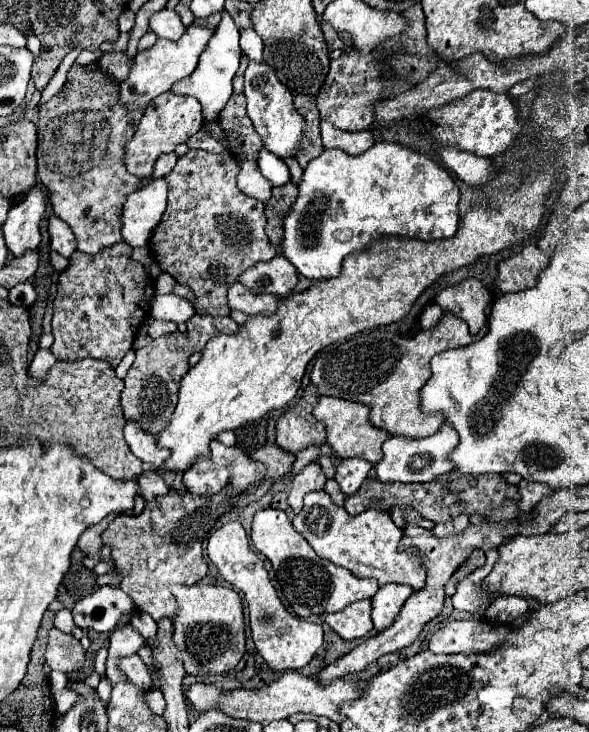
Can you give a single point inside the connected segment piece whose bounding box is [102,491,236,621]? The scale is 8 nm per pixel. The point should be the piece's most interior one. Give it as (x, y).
(162, 547)

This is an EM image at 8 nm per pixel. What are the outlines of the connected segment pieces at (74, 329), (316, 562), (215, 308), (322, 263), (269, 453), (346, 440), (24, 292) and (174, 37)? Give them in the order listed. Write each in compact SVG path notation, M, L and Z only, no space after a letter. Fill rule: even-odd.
M118 241L96 255L74 251L68 257L70 263L60 273L58 295L54 299L52 353L56 359L74 361L92 357L118 367L122 357L130 351L134 335L146 321L155 295L154 279L130 253L132 247Z
M266 507L266 509L256 511L250 537L252 537L254 547L270 559L284 597L292 605L294 613L302 619L310 615L340 611L354 601L370 599L378 591L378 581L358 579L344 567L338 567L330 563L328 559L318 557L314 549L308 545L308 541L292 527L290 517L282 509Z
M188 151L184 157L178 159L176 167L166 175L168 181L168 207L164 211L164 217L160 225L154 229L148 247L158 263L158 267L166 273L170 273L178 283L188 285L196 295L196 311L200 315L212 313L212 315L228 315L228 301L226 291L232 283L236 283L236 277L244 273L248 267L270 261L276 255L276 247L270 245L264 225L264 203L260 203L254 197L248 197L240 193L236 187L236 173L238 165L230 151L222 153L208 153L208 151Z
M382 141L382 143L372 145L366 153L356 155L356 157L352 157L352 155L340 151L340 149L328 149L328 151L324 151L320 157L312 159L312 161L306 165L304 173L302 173L302 181L298 183L298 197L296 197L294 205L288 209L288 213L286 213L284 219L282 219L284 237L282 237L280 249L282 249L282 255L296 267L296 271L298 271L300 275L304 275L304 277L308 277L308 279L330 279L330 277L336 277L336 275L340 273L342 261L344 261L350 253L368 249L368 247L370 247L372 243L376 243L380 237L406 237L406 239L432 241L432 239L444 239L446 235L454 235L454 233L458 231L458 221L460 221L460 215L458 215L458 201L460 201L460 191L458 191L458 185L454 183L452 175L450 175L444 167L436 165L430 157L426 157L426 155L422 155L422 153L418 153L418 151L412 151L412 149L404 147L404 145ZM316 199L326 199L326 203L324 203L324 205L318 205Z
M266 443L264 447L260 447L260 449L256 449L252 453L252 459L262 461L268 467L268 473L266 473L266 477L262 481L266 481L266 479L278 481L282 475L286 475L290 471L290 467L292 467L296 457L292 453L280 449L276 443L274 445Z
M320 397L318 405L314 407L314 417L326 423L328 445L338 457L362 457L370 463L378 463L382 459L382 443L390 437L384 429L370 425L370 407L364 403L354 403L338 397Z
M26 281L26 283L20 283L20 285L12 287L10 295L8 295L8 301L12 305L18 305L18 307L30 307L36 301L34 285L30 281Z
M162 9L162 11L154 13L154 17L150 19L150 29L158 37L170 39L170 41L178 41L186 31L186 27L182 25L178 13L170 11L170 9Z

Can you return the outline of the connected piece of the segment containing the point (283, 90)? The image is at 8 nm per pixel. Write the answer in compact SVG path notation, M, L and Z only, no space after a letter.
M250 61L248 69L244 71L244 81L246 81L244 95L248 99L248 117L252 119L258 135L262 137L262 145L280 159L296 157L304 129L304 119L294 107L294 95L288 91L286 85L280 83L274 69L264 61L262 63Z

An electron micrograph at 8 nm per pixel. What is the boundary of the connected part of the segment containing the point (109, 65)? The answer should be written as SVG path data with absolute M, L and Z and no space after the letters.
M108 53L98 61L98 65L108 77L122 83L128 77L128 71L132 67L132 59L128 59L126 53Z

